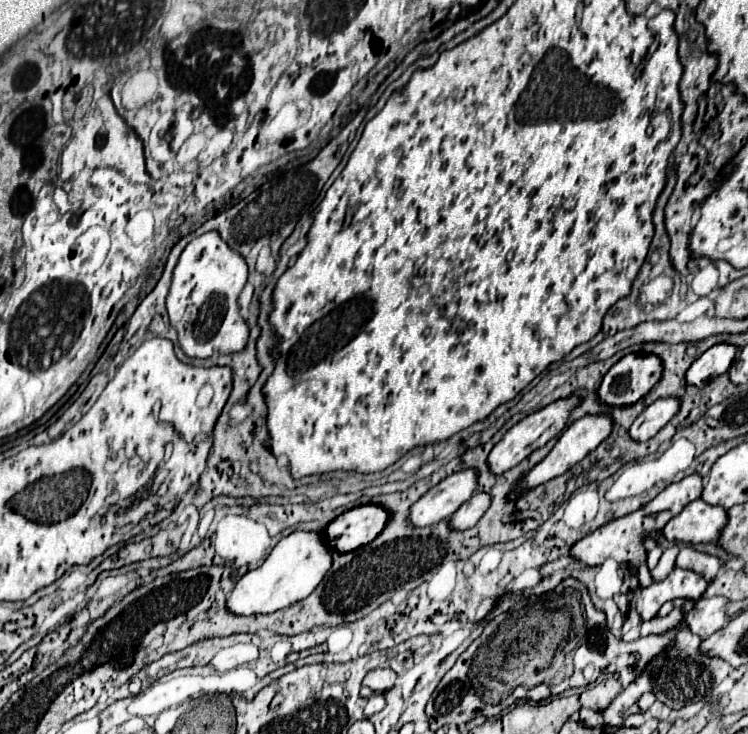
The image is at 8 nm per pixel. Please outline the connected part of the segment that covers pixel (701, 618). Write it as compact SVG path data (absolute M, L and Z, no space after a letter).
M714 596L714 598L700 598L694 602L694 608L684 616L684 624L690 628L692 634L700 638L708 638L710 634L718 632L728 624L726 616L726 598Z

